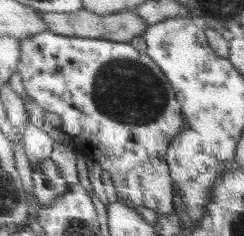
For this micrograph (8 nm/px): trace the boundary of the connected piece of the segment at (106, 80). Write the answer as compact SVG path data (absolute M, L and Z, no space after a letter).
M53 30L33 37L27 37L22 41L22 58L18 71L22 75L27 93L42 105L46 111L57 113L62 118L63 127L67 134L69 134L76 144L82 147L89 157L94 161L100 163L104 170L105 176L112 176L117 193L120 195L122 201L126 201L130 205L144 205L157 211L159 215L166 213L173 213L175 211L175 185L173 173L167 159L170 147L176 141L176 138L183 133L189 132L191 129L191 122L187 120L183 102L179 99L178 94L163 71L162 67L150 56L148 52L137 49L131 42L111 41L108 38L90 38L90 37L69 37L67 34L60 34Z

